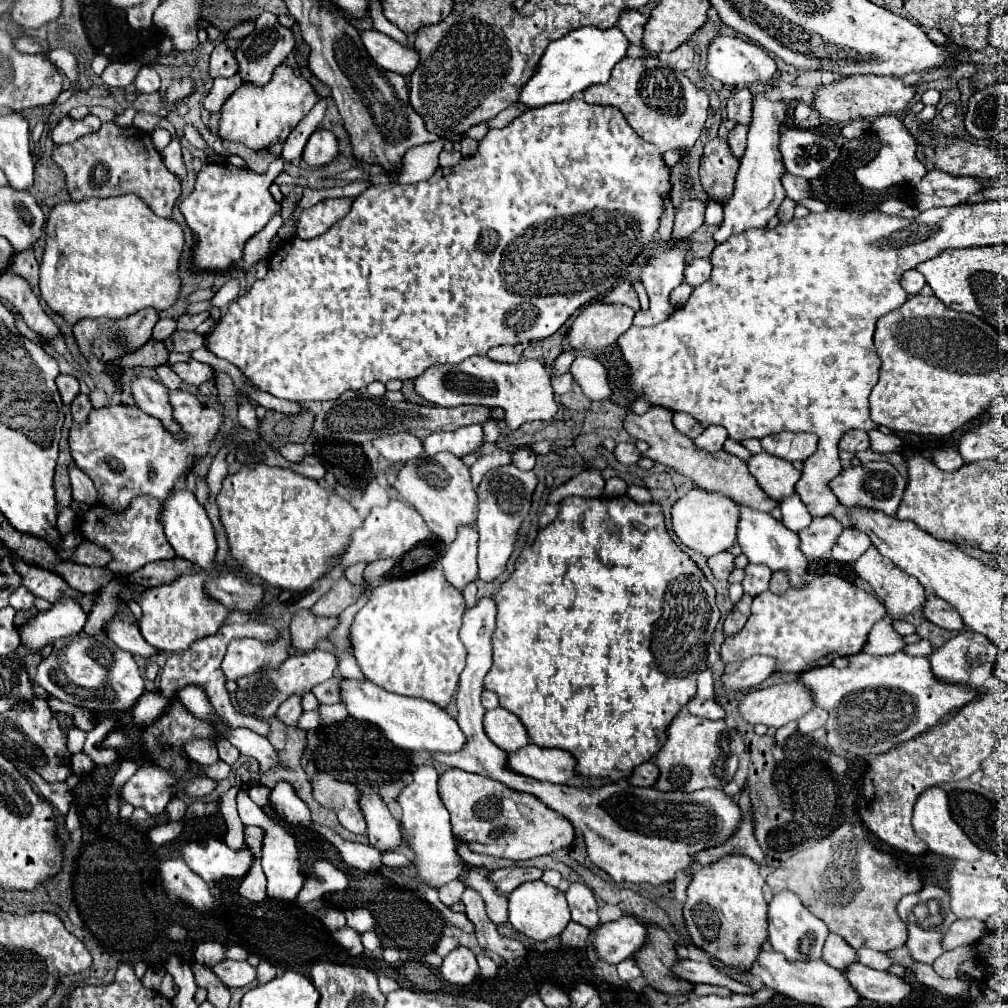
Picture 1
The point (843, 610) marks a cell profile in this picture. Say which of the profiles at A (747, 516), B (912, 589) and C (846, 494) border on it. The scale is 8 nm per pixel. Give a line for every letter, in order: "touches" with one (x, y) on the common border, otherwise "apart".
A: touches (799, 586)
B: touches (883, 603)
C: apart

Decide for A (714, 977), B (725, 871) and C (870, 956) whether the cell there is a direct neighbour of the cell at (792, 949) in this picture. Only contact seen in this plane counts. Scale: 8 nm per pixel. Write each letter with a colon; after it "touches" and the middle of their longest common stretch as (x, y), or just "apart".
A: apart
B: touches (767, 922)
C: apart

